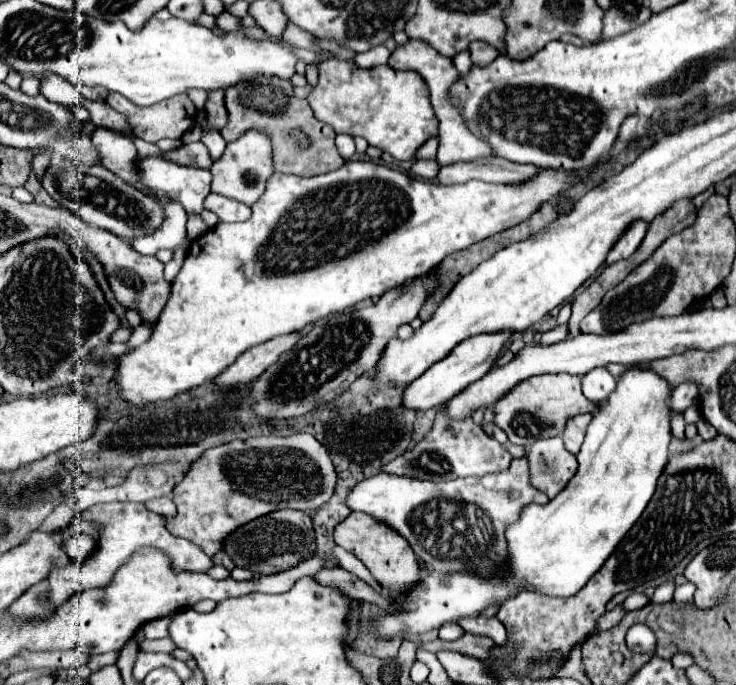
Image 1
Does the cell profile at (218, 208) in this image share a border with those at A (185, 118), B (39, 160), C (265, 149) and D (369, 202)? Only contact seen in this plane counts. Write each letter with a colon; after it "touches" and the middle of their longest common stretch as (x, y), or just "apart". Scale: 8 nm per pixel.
A: apart
B: apart
C: touches (231, 198)
D: touches (240, 221)

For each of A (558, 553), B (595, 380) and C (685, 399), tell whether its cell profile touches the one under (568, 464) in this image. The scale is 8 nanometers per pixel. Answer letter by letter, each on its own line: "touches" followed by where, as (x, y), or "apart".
A: touches (569, 480)
B: apart
C: apart

